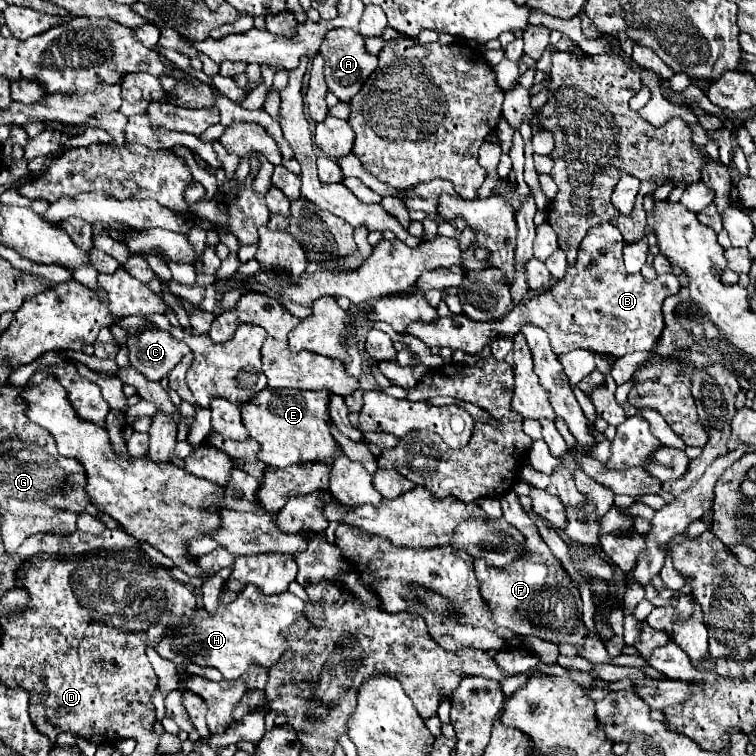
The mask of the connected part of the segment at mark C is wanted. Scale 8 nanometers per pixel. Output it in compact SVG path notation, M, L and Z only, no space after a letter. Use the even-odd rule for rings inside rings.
M142 327L134 335L128 333L128 357L134 369L138 369L150 381L160 381L168 371L190 353L184 341L176 341L168 331L158 327Z

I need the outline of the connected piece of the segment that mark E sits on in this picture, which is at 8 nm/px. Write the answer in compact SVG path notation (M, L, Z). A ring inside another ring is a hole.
M262 389L252 397L240 411L242 423L248 429L248 435L256 439L262 447L258 459L268 467L290 467L306 465L312 461L332 463L340 445L330 431L330 413L328 413L328 391L296 391L296 389Z

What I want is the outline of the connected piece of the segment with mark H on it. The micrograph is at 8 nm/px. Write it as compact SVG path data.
M248 583L228 607L218 605L212 615L198 605L196 617L190 619L186 627L168 631L156 645L156 651L160 657L170 659L180 667L188 663L216 667L224 679L238 679L240 675L248 673L250 667L262 667L268 671L270 665L280 661L282 653L288 649L290 639L286 629L304 617L304 609L306 603L290 591L266 597L255 584Z

